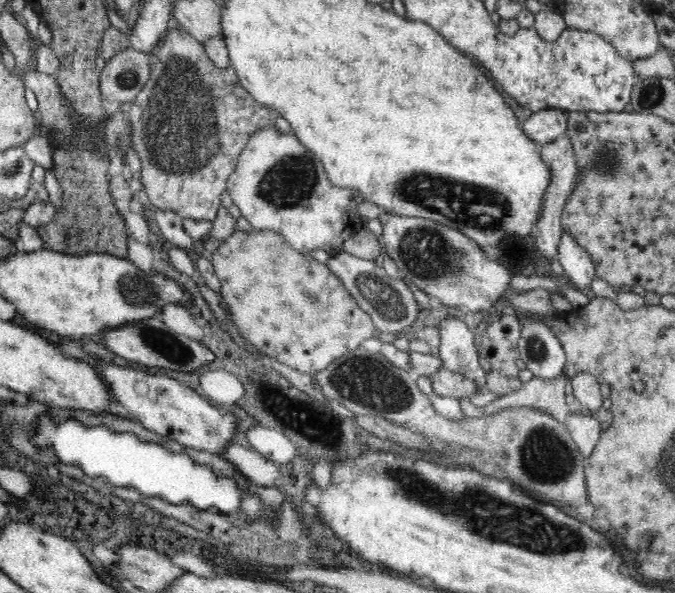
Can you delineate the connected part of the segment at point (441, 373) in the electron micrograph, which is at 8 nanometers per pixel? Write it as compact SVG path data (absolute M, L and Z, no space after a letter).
M440 368L438 372L430 374L434 394L452 399L464 399L477 394L476 381L472 381L461 374Z

